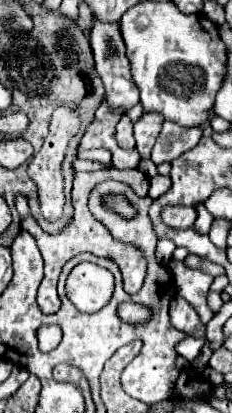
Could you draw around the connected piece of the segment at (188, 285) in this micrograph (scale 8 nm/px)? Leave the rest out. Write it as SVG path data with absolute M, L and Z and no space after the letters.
M171 261L169 270L173 274L177 291L193 305L201 317L201 323L207 325L213 319L213 311L207 307L207 291L213 283L213 277L197 269L189 269L183 261Z

